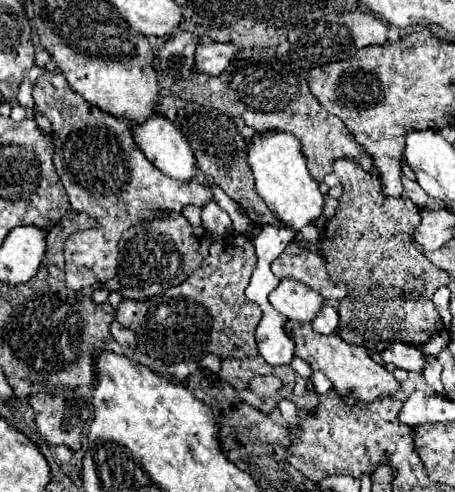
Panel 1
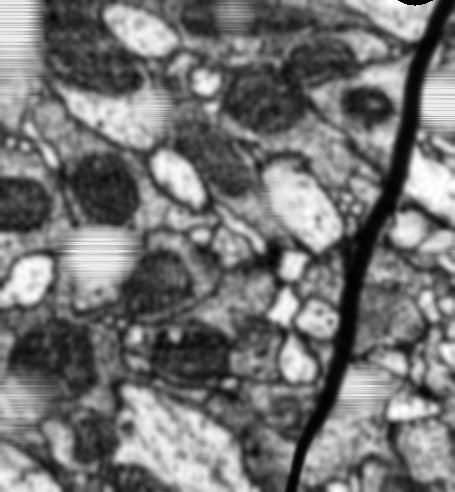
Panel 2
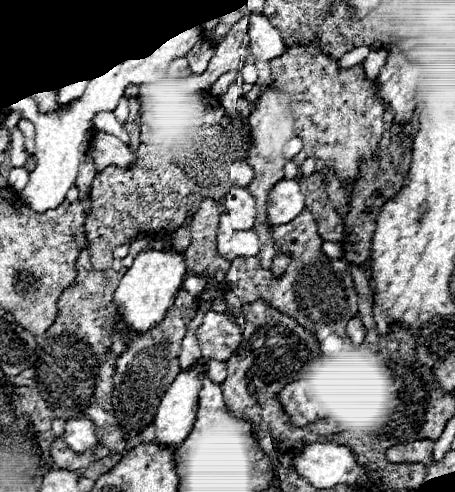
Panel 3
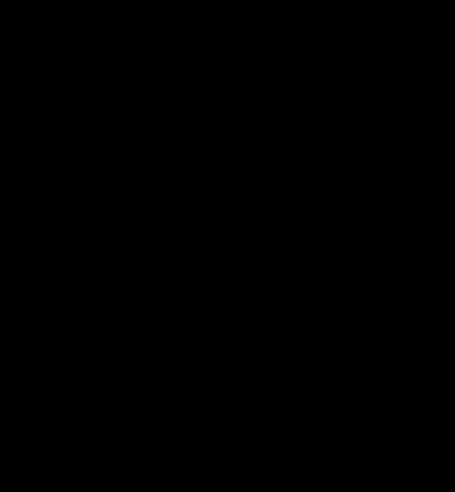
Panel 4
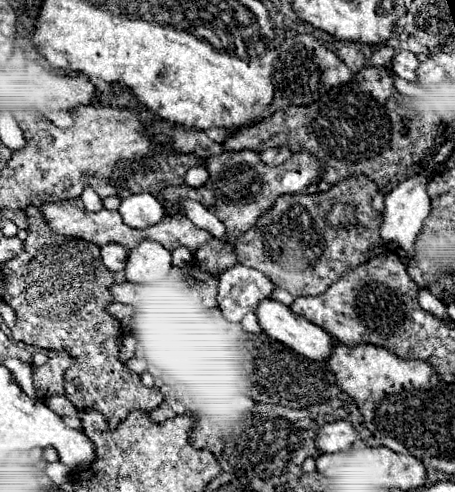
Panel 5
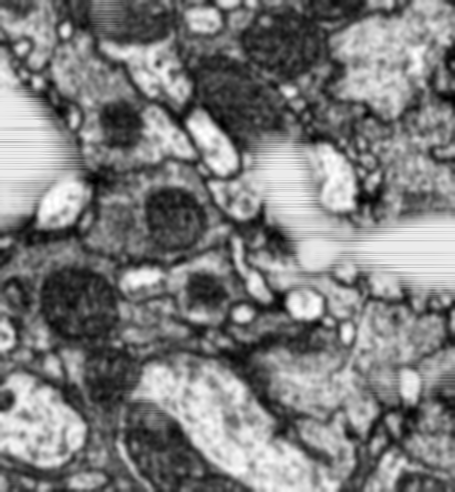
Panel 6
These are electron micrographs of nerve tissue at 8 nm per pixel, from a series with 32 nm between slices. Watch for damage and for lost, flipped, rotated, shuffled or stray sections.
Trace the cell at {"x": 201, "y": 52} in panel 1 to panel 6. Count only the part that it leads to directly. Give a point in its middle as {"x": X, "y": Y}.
{"x": 208, "y": 20}

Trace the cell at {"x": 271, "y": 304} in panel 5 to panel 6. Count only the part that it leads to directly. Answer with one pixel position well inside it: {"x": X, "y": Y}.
{"x": 218, "y": 150}

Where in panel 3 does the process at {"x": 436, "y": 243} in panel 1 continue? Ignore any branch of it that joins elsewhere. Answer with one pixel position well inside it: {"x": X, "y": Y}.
{"x": 107, "y": 149}

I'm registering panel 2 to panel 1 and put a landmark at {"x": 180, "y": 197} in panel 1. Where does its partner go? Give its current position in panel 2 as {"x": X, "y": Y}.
{"x": 189, "y": 221}

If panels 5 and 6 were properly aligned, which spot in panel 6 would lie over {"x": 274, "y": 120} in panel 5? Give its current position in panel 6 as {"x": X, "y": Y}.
{"x": 147, "y": 338}

